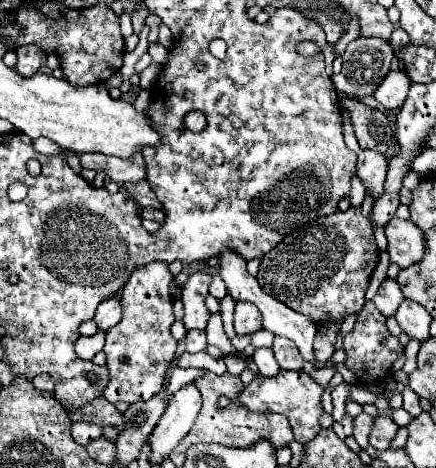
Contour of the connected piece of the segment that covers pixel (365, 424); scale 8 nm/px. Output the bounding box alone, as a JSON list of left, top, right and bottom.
[353,412,373,448]

